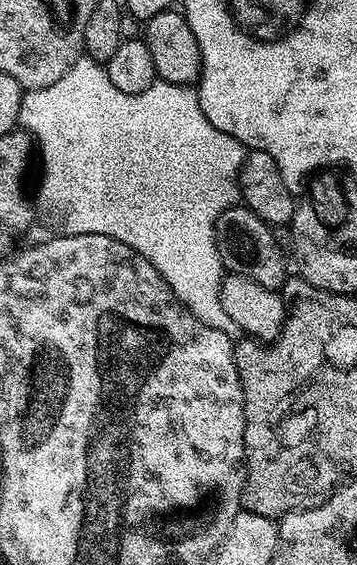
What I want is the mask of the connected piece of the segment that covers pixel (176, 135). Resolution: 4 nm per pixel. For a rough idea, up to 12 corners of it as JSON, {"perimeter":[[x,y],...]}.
{"perimeter":[[80,58],[23,92],[62,235],[228,334],[215,219],[248,149],[192,85]]}

